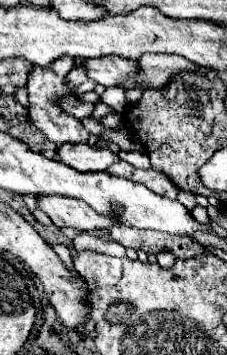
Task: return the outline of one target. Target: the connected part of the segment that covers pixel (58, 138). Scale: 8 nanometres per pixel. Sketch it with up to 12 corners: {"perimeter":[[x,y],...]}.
{"perimeter":[[73,59],[29,73],[29,117],[57,147],[85,143],[89,131],[61,109]]}

